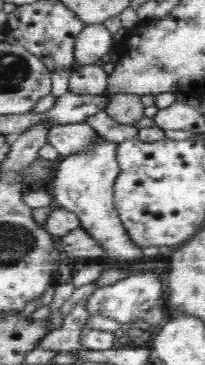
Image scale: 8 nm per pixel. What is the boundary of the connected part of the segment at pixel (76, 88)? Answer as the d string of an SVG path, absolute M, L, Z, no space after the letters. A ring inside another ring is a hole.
M98 64L83 65L69 70L68 90L79 94L107 94L107 72Z

